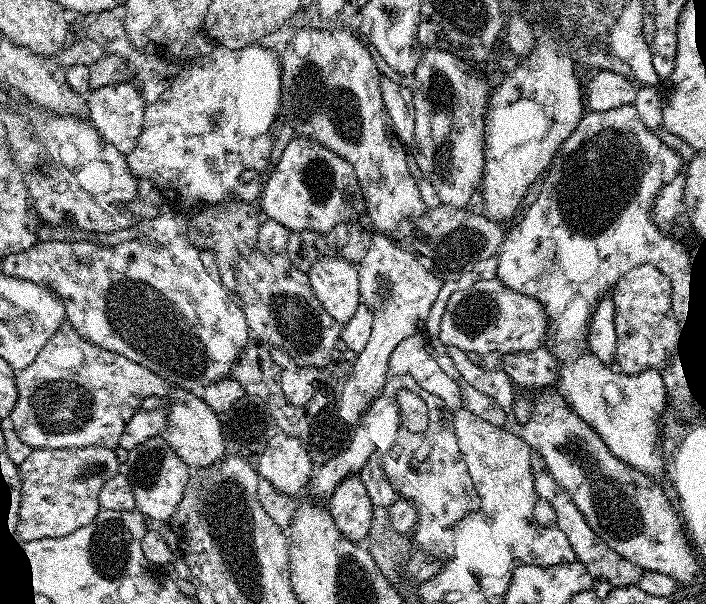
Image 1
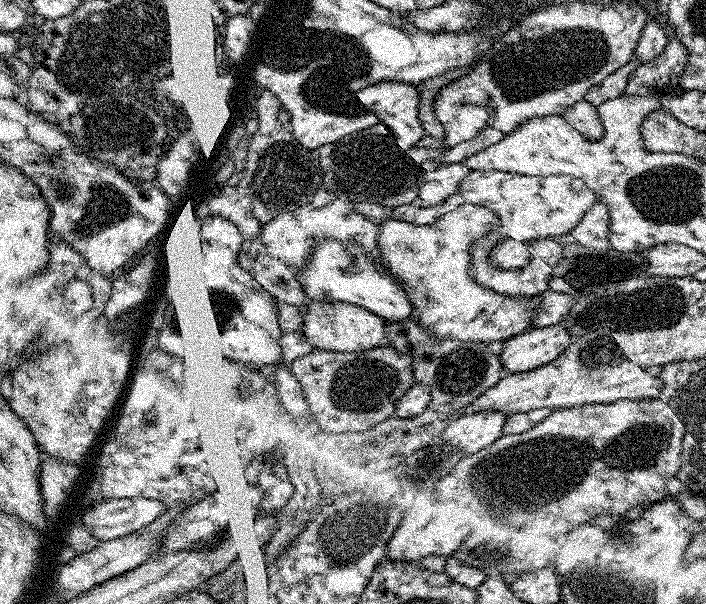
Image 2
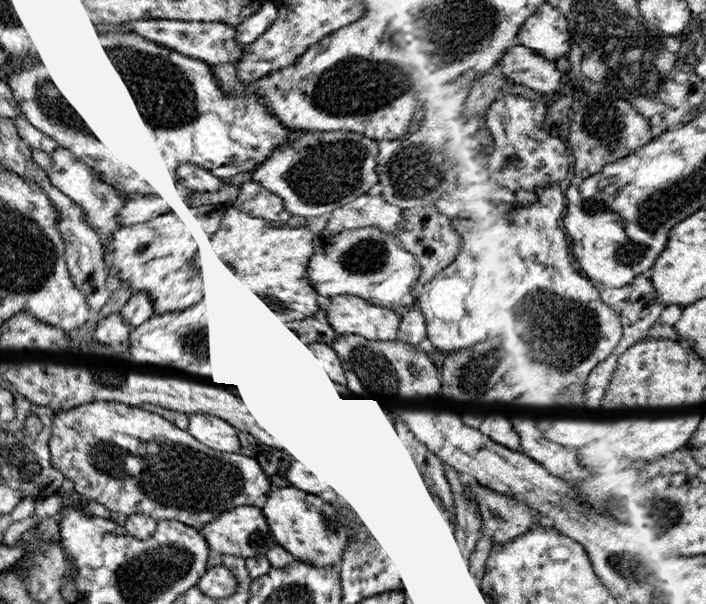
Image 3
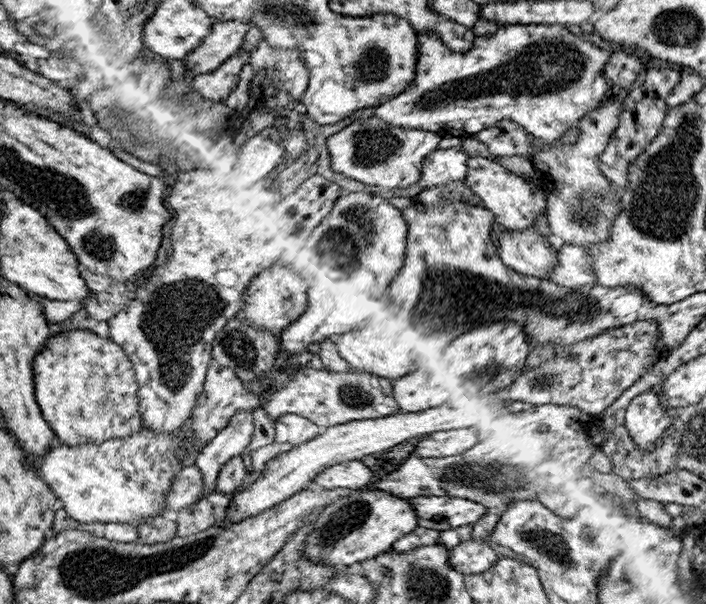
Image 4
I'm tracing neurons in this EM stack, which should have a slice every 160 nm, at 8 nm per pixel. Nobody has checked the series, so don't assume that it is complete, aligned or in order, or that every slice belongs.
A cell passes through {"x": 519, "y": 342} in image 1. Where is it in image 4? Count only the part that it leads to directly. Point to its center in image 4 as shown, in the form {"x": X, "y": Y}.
{"x": 392, "y": 157}

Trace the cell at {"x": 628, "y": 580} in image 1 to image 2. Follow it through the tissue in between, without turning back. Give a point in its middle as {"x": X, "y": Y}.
{"x": 615, "y": 85}

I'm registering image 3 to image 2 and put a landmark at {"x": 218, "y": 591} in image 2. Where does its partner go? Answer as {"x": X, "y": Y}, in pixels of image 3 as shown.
{"x": 500, "y": 513}

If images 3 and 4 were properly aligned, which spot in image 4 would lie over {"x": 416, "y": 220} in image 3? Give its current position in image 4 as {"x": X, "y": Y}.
{"x": 299, "y": 219}

